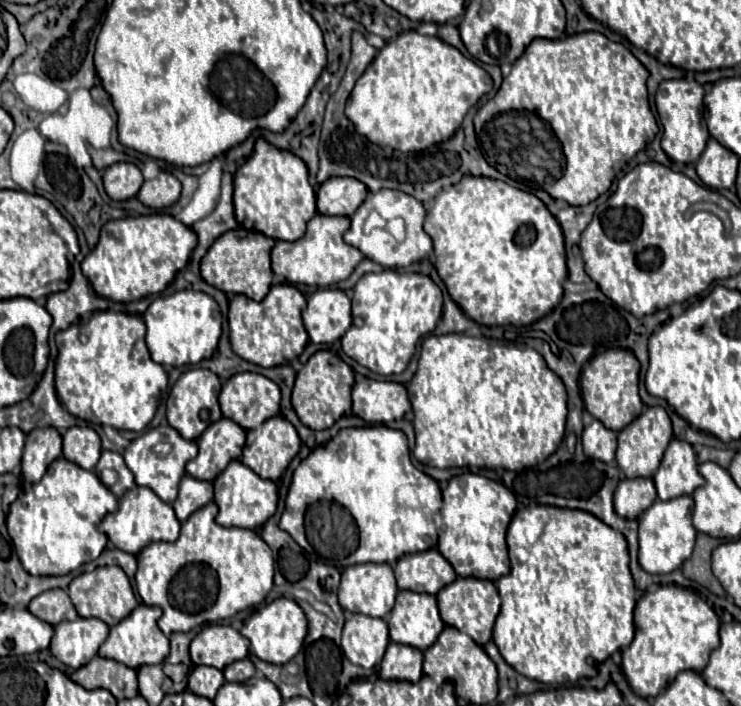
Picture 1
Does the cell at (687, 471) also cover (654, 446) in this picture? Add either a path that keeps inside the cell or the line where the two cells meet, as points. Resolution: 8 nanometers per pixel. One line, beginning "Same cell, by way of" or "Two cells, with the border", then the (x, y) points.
Two cells, with the border (653, 478), (653, 475), (657, 472), (657, 469), (659, 468), (661, 461), (663, 460), (668, 444), (671, 442), (671, 439), (674, 438)

